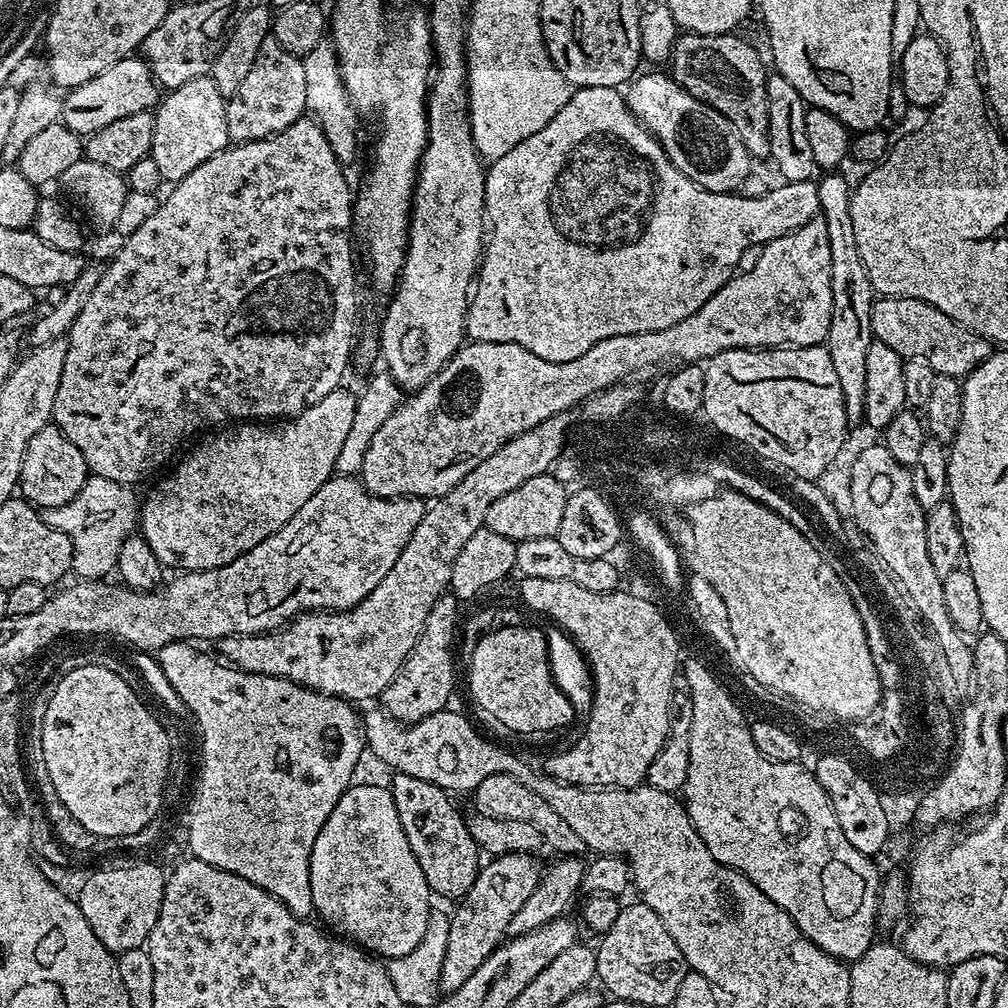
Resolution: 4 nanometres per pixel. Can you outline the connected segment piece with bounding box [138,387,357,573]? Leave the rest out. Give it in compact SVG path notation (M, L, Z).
M343 387L334 389L305 412L283 423L244 422L237 427L240 428L237 432L220 430L213 440L202 441L169 476L162 477L149 490L145 500L143 497L138 528L154 558L158 558L165 569L180 568L176 570L181 573L214 570L234 562L234 558L246 554L258 546L258 542L286 526L336 472L335 458L354 423L357 401L355 395L344 391Z

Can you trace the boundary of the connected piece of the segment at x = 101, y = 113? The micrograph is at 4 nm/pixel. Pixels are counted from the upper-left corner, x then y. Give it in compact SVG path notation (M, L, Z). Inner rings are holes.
M133 54L122 62L114 62L110 70L102 70L98 78L90 78L90 82L82 82L82 86L71 89L64 96L62 122L81 138L87 138L92 133L102 130L102 126L110 126L110 122L126 118L126 114L155 109L161 96L161 89L153 78L152 71L148 69L147 60Z

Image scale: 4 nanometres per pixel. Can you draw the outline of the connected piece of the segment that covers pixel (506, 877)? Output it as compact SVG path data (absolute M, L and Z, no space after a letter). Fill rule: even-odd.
M526 852L493 857L475 876L470 890L457 903L458 908L450 916L449 941L446 960L442 964L440 989L443 993L453 992L462 986L496 948L505 941L510 922L526 898L534 894L540 884L542 867L535 855Z

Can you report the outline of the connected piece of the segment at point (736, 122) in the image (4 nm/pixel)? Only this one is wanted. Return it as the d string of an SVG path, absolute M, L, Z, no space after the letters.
M697 32L677 35L670 61L670 75L691 96L709 104L718 114L730 122L738 134L742 146L757 161L770 157L770 134L768 133L768 99L766 82L769 73L752 44L747 44L740 34L726 36L703 36Z

